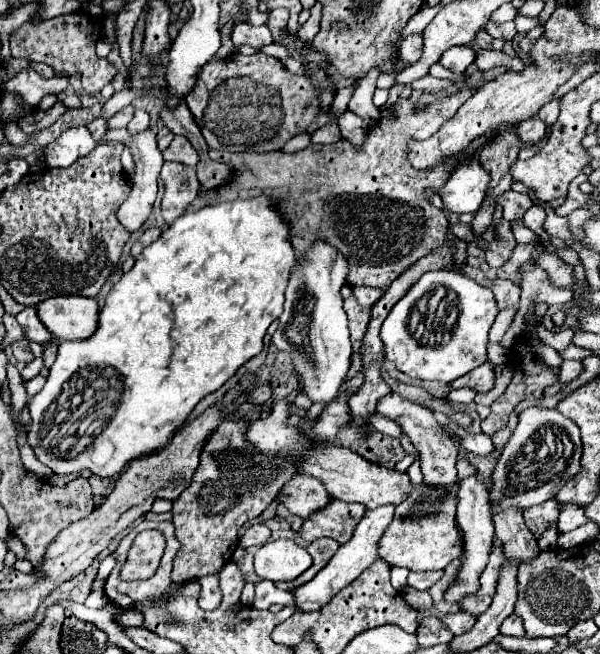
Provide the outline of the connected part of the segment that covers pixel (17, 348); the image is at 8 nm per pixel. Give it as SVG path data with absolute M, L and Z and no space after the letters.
M27 339L13 341L13 343L11 343L11 349L13 349L13 355L15 355L17 361L25 361L25 363L33 361L33 355L31 355L31 351L29 351L29 341L27 341Z

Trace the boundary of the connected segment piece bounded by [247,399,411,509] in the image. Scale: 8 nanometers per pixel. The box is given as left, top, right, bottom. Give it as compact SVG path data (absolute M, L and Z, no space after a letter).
M289 399L275 401L273 415L269 415L267 419L249 421L247 439L253 445L257 445L261 451L267 451L267 453L275 453L281 449L289 451L289 455L299 461L297 471L317 477L329 489L333 499L339 499L345 503L363 503L367 509L375 509L381 505L397 507L403 499L407 499L407 495L411 495L411 481L407 479L405 473L397 473L393 469L379 467L375 463L367 463L355 451L345 449L341 445L327 443L327 447L323 447L323 445L311 443L311 439L305 439L299 431L295 431L295 427L289 427L285 423L287 415L289 415L289 407L291 407Z

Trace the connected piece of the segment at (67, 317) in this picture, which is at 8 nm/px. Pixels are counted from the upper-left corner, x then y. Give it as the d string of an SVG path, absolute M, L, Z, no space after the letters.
M51 297L37 303L37 315L59 341L77 341L95 333L99 305L91 297Z

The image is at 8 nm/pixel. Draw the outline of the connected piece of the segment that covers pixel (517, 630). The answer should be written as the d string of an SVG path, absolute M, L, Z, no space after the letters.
M513 613L513 615L509 615L509 617L501 623L499 633L501 633L501 635L509 635L509 637L525 637L523 619L519 619L515 613Z

